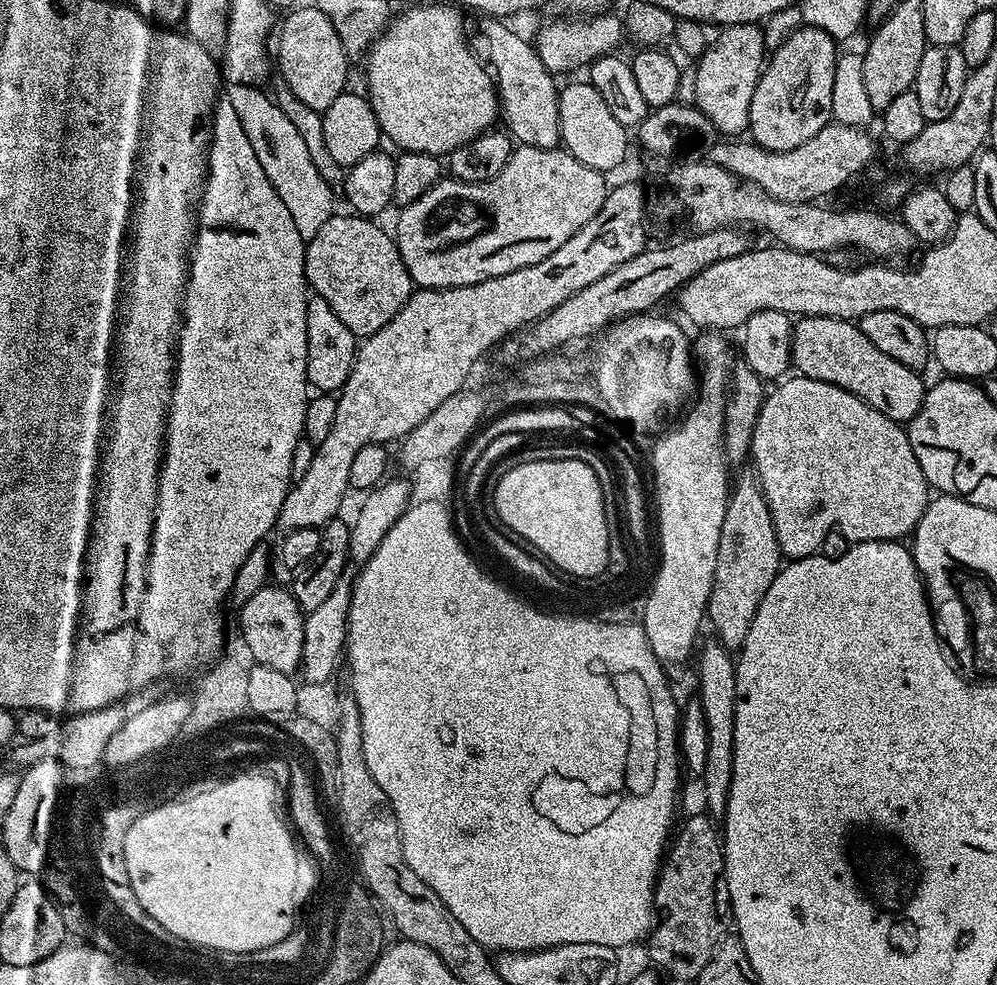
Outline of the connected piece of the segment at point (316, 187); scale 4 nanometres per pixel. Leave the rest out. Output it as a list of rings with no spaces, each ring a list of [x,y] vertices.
[[[228,84],[226,95],[230,106],[234,106],[234,114],[238,114],[238,122],[242,122],[242,130],[246,130],[246,138],[250,138],[250,146],[254,146],[254,154],[258,154],[262,170],[266,170],[266,178],[270,178],[274,190],[278,190],[278,198],[282,198],[286,210],[290,210],[290,218],[294,218],[298,234],[302,234],[307,242],[334,214],[334,188],[318,174],[297,127],[264,90],[260,86]]]

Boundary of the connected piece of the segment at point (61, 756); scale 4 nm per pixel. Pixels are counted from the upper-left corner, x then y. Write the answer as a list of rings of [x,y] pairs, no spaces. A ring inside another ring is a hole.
[[[147,688],[120,700],[118,703],[103,707],[102,710],[75,713],[63,719],[58,730],[53,734],[48,734],[38,740],[23,741],[22,746],[15,745],[12,758],[18,764],[16,766],[25,768],[38,762],[56,760],[65,769],[71,771],[74,769],[77,772],[83,772],[88,768],[97,767],[103,761],[106,744],[112,735],[122,728],[128,719],[142,712],[144,708],[155,701],[156,696],[151,692],[152,690]]]

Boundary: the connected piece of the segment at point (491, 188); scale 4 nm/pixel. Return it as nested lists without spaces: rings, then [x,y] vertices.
[[[516,146],[513,147],[506,166],[502,166],[502,170],[498,170],[498,174],[494,174],[494,178],[490,178],[486,182],[474,182],[473,184],[451,178],[441,178],[434,187],[426,190],[426,194],[422,194],[422,198],[403,205],[399,209],[400,217],[396,220],[394,239],[413,285],[420,288],[470,286],[483,280],[498,278],[502,274],[510,274],[514,270],[522,270],[526,266],[534,266],[538,262],[542,262],[542,258],[554,254],[554,250],[558,250],[558,246],[562,246],[562,242],[566,242],[566,238],[574,238],[574,234],[578,234],[578,230],[582,230],[582,226],[586,226],[586,222],[590,222],[590,218],[594,218],[594,214],[598,214],[598,210],[602,210],[602,202],[606,202],[610,191],[610,184],[607,184],[604,180],[607,180],[605,173],[578,162],[578,158],[574,158],[563,147],[535,148],[534,146]]]

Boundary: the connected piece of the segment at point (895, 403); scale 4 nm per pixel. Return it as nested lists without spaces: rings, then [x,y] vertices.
[[[801,316],[795,321],[792,329],[791,367],[801,376],[809,376],[818,382],[830,382],[874,406],[886,418],[897,422],[907,422],[918,414],[924,401],[926,383],[919,371],[902,366],[902,362],[894,362],[890,354],[882,354],[866,334],[862,334],[859,323],[850,320],[839,320],[833,316]]]

